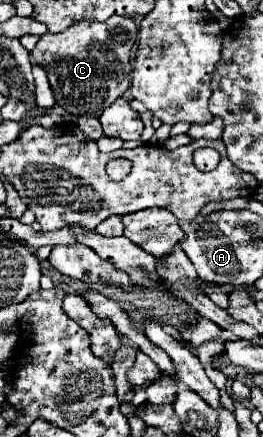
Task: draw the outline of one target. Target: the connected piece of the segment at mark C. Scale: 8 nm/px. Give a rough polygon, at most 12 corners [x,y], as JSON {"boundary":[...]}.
{"boundary":[[81,21],[31,51],[57,105],[99,117],[131,83],[137,23]]}

